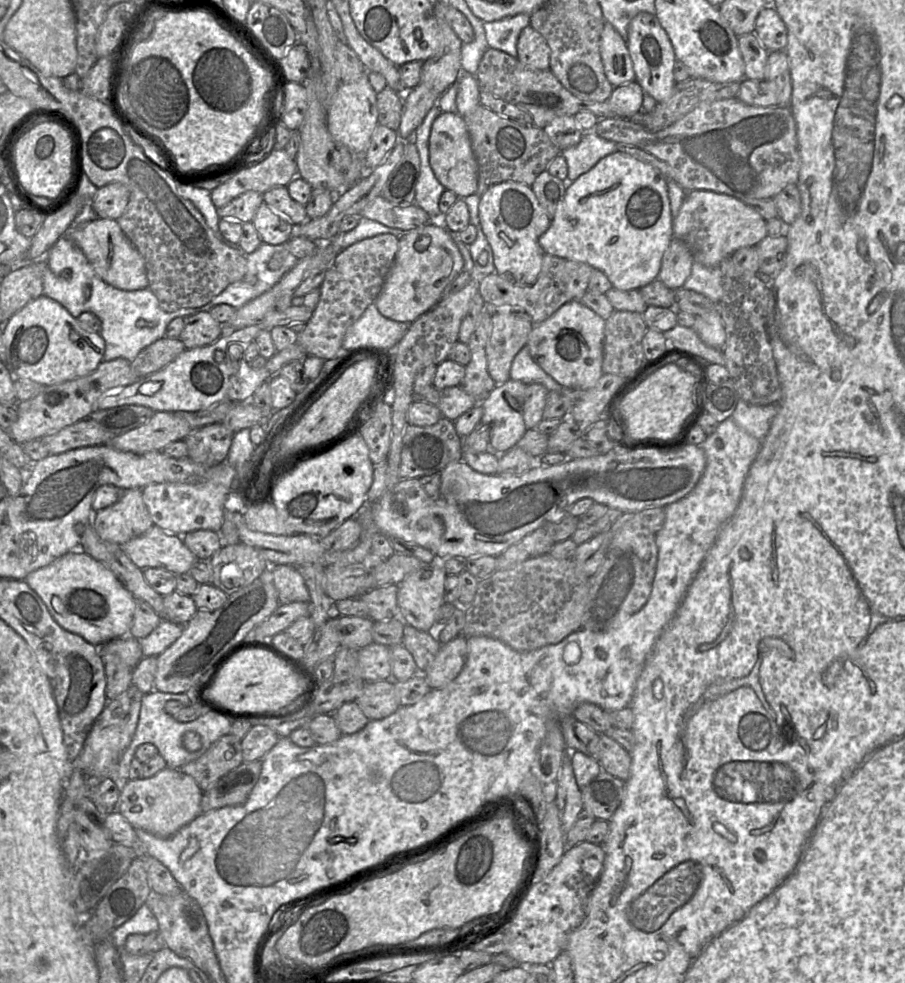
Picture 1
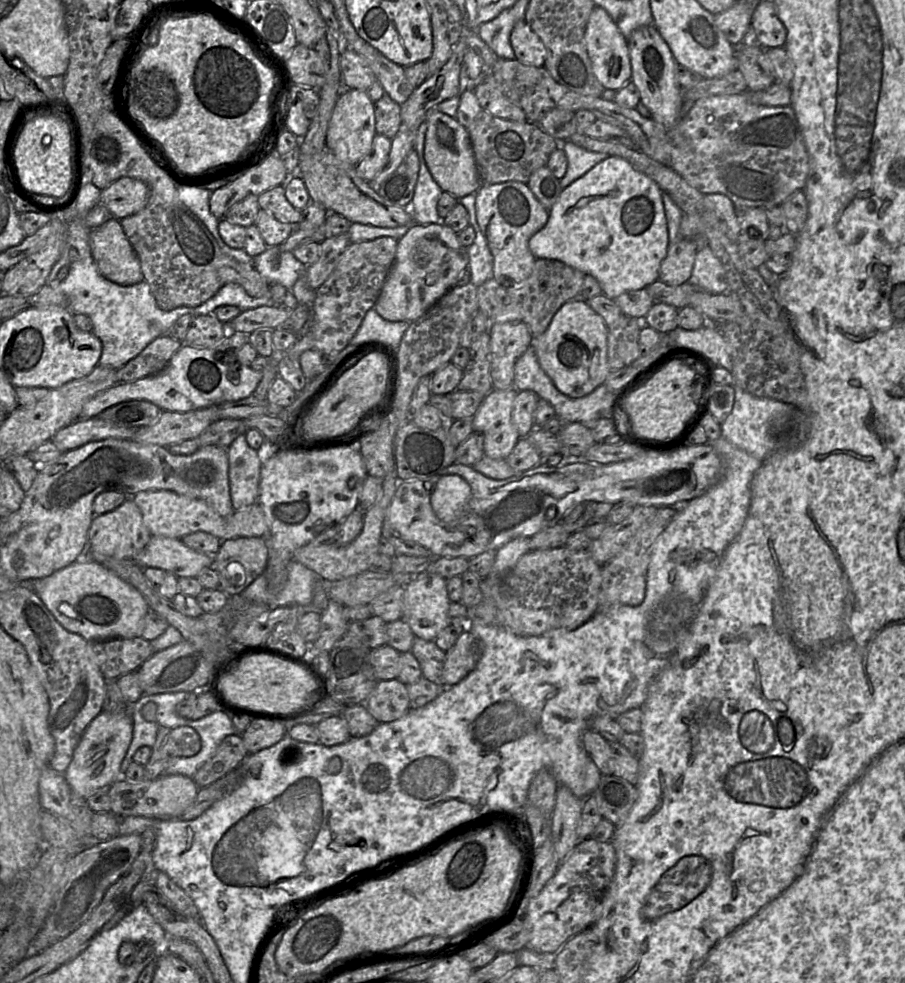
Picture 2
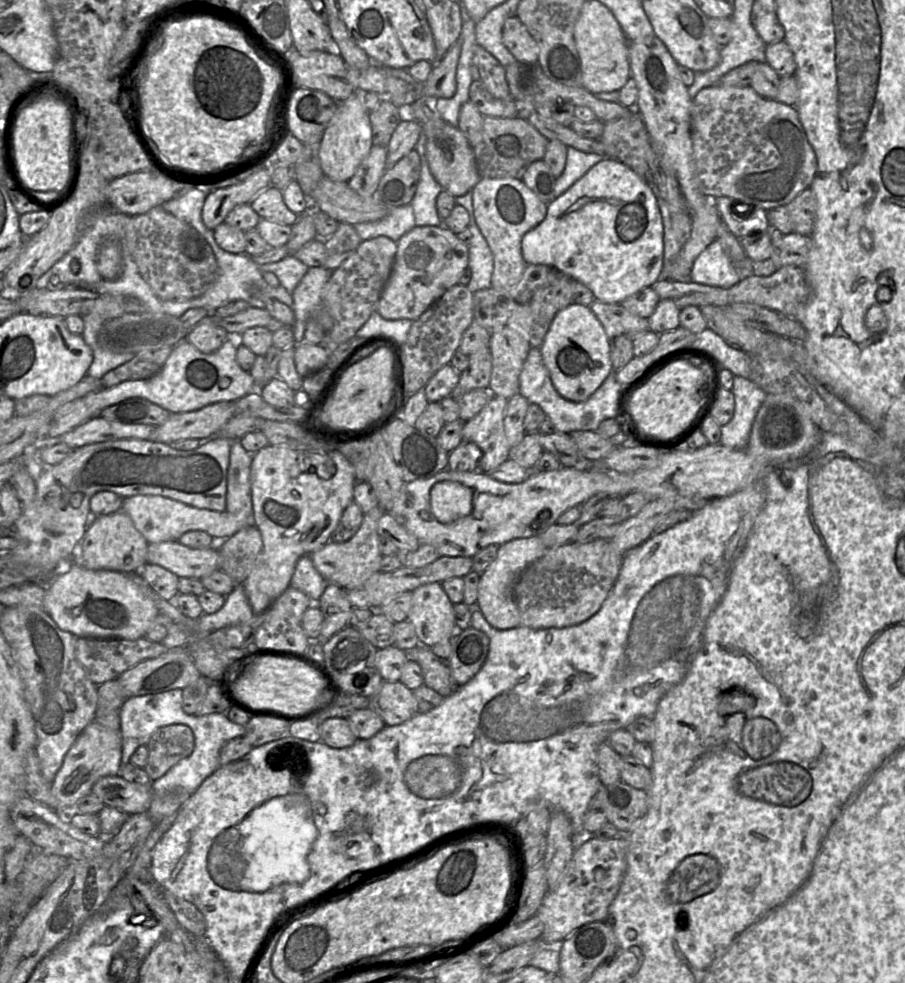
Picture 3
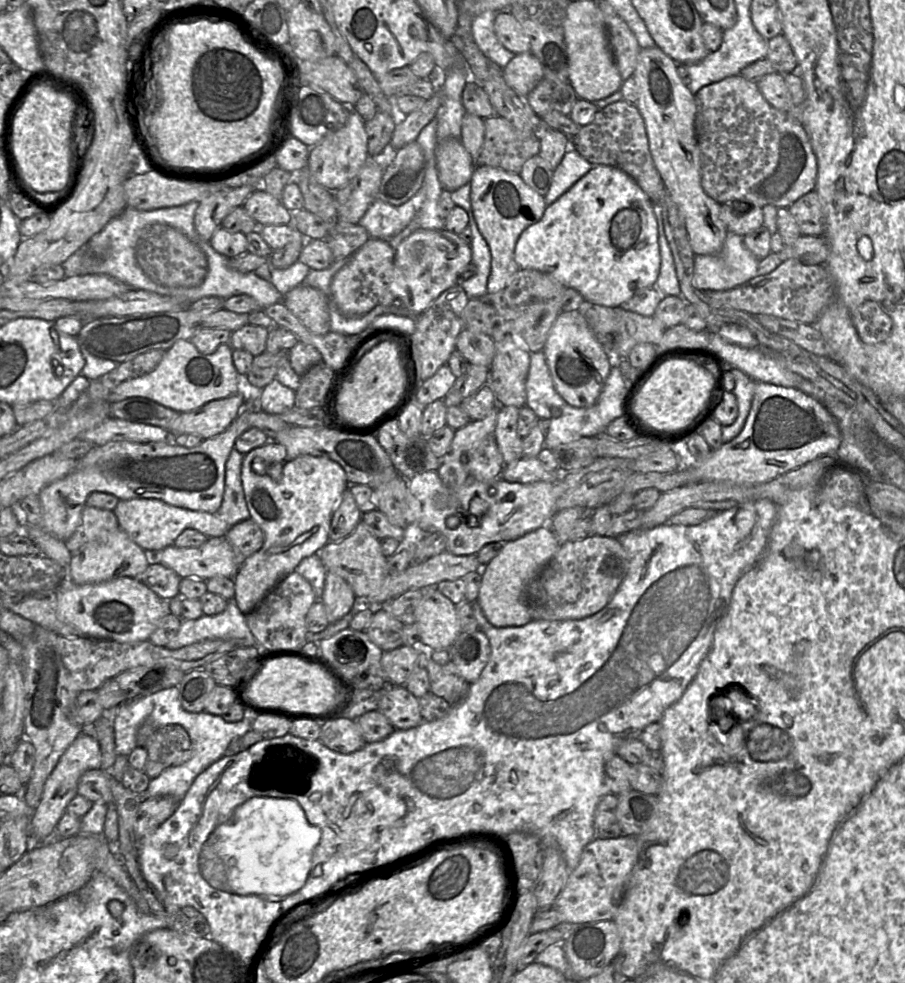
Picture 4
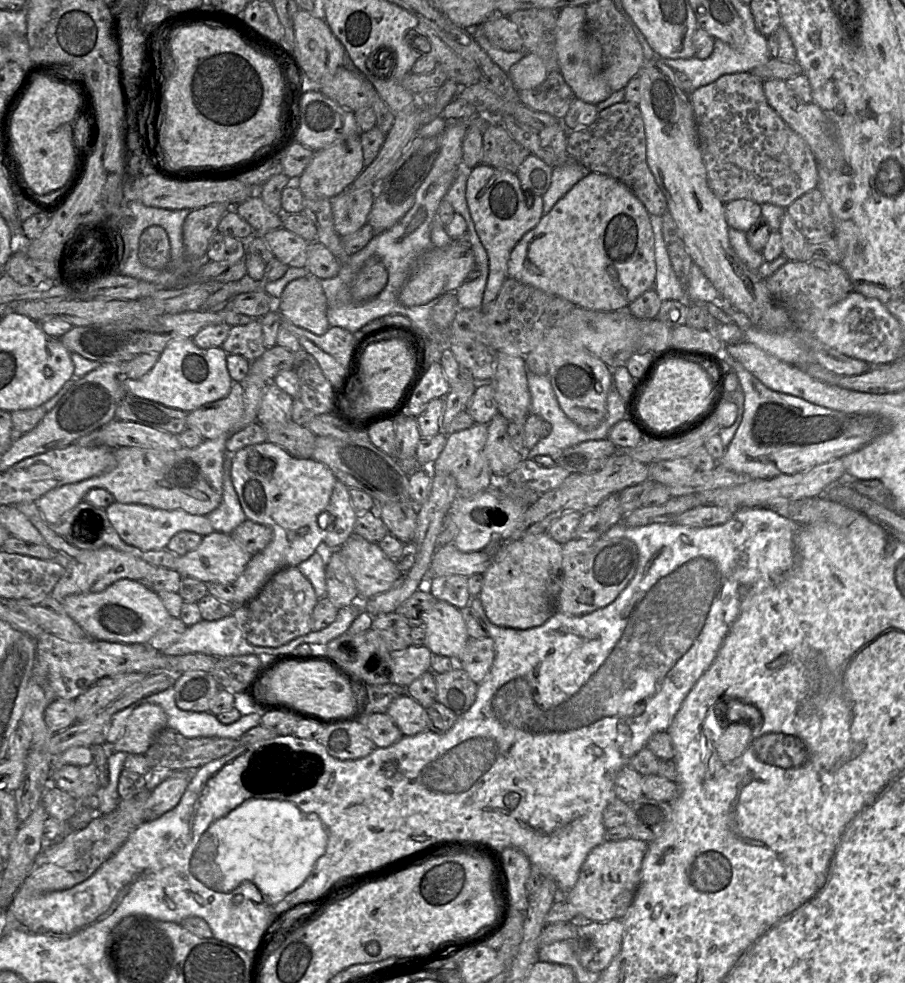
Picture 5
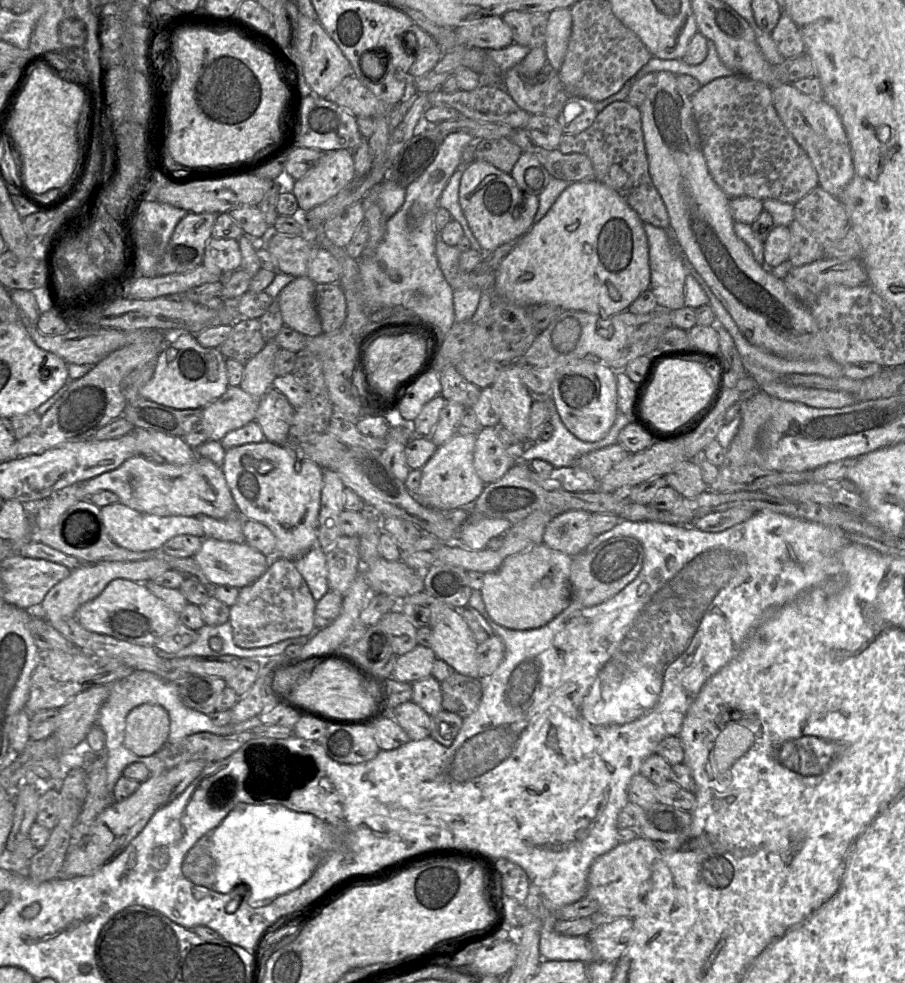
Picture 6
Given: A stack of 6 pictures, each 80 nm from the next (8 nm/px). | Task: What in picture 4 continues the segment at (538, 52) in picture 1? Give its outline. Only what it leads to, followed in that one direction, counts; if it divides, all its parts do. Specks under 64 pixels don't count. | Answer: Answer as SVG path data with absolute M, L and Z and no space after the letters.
M501 11L494 22L494 31L500 43L514 54L530 52L530 41L520 23L509 11Z

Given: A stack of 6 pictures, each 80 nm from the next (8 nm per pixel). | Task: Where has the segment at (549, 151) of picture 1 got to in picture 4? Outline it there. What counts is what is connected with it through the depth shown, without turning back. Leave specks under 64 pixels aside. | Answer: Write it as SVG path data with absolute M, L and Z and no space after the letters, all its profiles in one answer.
M499 116L484 119L484 142L475 165L518 174L523 164L540 152L538 133L522 133Z

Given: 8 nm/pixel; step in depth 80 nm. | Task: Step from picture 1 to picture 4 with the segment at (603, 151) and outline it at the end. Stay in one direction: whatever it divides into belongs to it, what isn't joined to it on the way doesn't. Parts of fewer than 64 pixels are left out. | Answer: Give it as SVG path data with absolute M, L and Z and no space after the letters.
M572 146L567 150L561 163L553 171L552 182L544 200L547 206L568 191L592 167Z

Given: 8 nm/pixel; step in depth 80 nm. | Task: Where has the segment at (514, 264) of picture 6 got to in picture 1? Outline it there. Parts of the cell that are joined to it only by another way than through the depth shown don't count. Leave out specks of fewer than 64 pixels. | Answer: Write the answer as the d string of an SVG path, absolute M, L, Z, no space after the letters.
M623 152L601 159L588 172L569 183L562 203L549 228L539 237L544 254L588 264L603 272L612 288L639 290L657 280L663 255L673 239L673 223L668 197L668 180L652 166Z

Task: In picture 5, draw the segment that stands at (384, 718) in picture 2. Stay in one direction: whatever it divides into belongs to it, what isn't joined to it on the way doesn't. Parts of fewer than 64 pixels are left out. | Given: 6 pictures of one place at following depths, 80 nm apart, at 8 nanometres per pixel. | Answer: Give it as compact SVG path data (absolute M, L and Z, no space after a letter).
M407 692L397 696L386 713L401 730L403 736L414 736L427 730L425 708Z

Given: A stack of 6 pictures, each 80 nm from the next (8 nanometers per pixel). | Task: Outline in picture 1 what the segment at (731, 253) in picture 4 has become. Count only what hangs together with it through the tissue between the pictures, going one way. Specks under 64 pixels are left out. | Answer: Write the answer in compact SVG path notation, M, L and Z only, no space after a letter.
M694 262L683 289L697 292L712 302L719 303L723 296L721 268L719 266L707 267L699 262Z

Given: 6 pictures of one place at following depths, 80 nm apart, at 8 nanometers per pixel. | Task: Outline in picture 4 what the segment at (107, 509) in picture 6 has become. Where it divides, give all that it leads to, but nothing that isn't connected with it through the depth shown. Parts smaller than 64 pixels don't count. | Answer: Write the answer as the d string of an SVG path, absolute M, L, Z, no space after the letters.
M157 499L119 500L113 512L117 518L119 528L148 553L156 553L173 545L176 538L185 529L198 530L211 538L225 537L231 528L228 523L215 514L172 506Z

